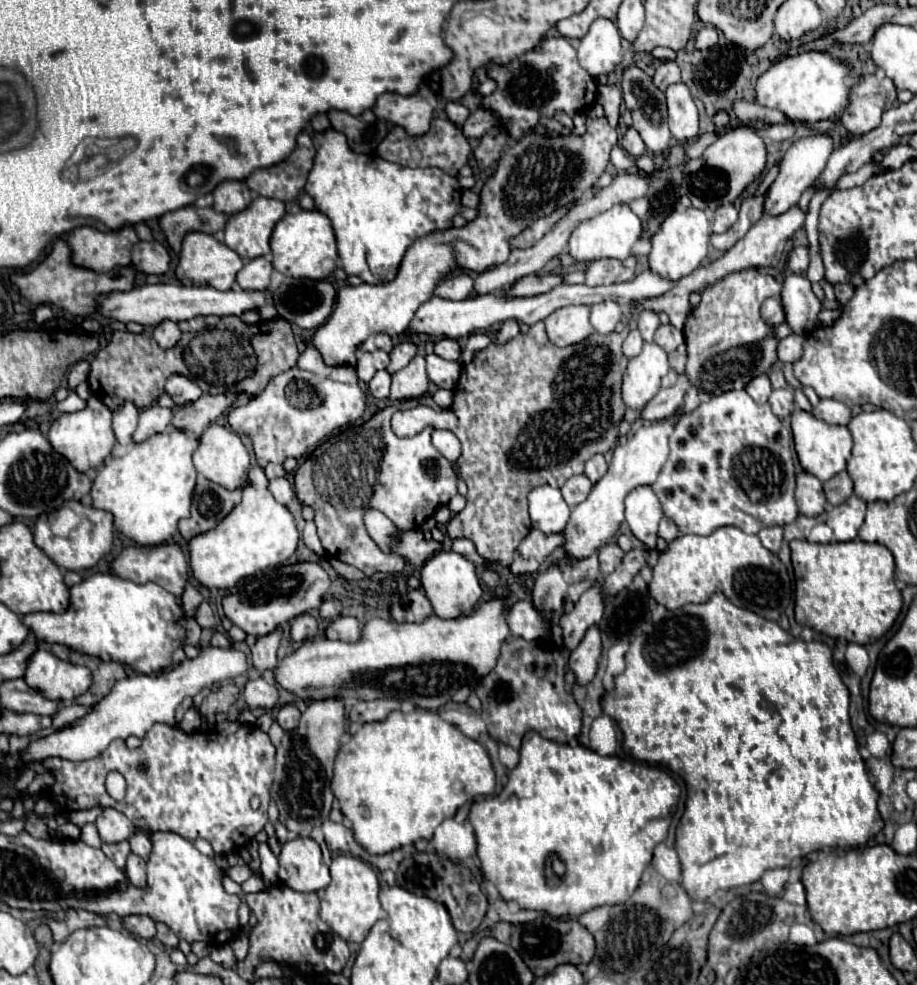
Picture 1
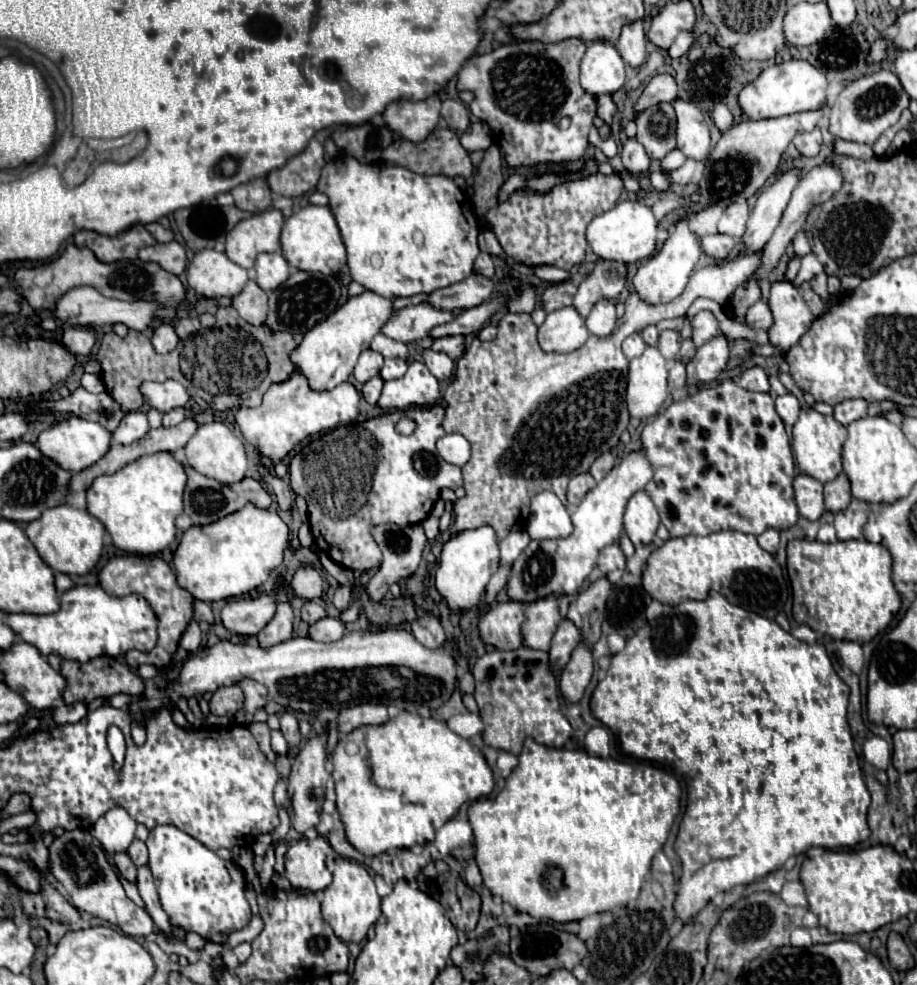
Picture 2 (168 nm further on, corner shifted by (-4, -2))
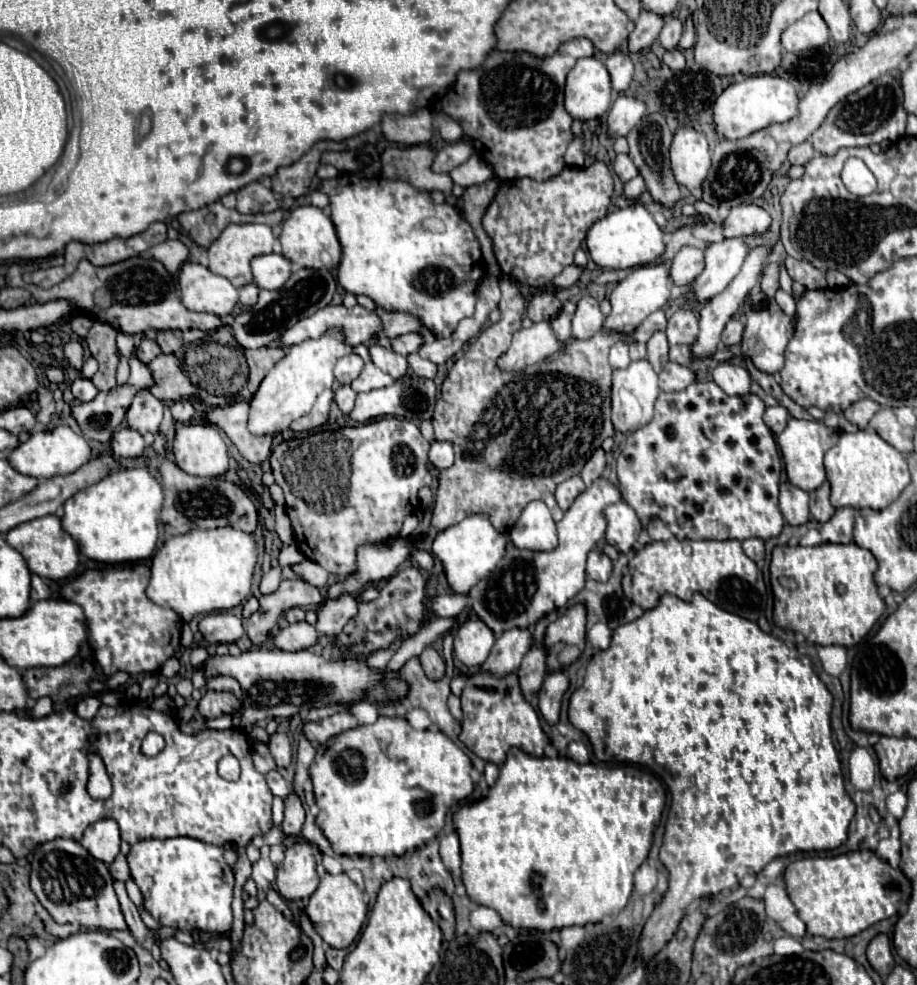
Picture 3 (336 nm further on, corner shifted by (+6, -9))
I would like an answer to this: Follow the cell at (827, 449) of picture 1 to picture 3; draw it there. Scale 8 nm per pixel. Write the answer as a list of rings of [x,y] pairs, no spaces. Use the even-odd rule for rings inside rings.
[[[790,419],[786,429],[782,431],[782,435],[776,435],[776,443],[780,447],[782,443],[782,457],[784,457],[784,467],[786,467],[786,475],[788,481],[804,491],[814,491],[818,489],[818,485],[822,485],[822,481],[826,479],[826,471],[824,471],[824,453],[834,447],[838,443],[838,431],[826,427],[822,421],[804,421],[804,419]]]

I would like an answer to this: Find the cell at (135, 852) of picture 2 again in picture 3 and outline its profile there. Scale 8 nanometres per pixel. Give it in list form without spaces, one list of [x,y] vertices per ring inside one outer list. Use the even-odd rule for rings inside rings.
[[[118,855],[112,863],[110,863],[110,873],[116,881],[126,881],[130,879],[130,869],[128,869],[128,863],[126,863],[126,857],[124,855]]]

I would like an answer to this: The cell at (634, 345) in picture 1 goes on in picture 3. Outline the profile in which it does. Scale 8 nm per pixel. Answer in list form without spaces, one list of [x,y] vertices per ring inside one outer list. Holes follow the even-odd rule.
[[[616,341],[610,347],[608,363],[612,365],[612,369],[622,369],[622,367],[630,365],[630,355],[628,355],[628,343],[626,341]]]

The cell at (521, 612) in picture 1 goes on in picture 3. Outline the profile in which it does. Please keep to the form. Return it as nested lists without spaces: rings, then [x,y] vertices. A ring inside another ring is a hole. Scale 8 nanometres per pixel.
[[[466,621],[454,635],[454,655],[466,667],[480,667],[494,645],[494,633],[482,621]]]

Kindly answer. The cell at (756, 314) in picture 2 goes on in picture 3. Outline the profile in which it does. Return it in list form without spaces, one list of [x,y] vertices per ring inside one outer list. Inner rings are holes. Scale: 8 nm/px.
[[[730,319],[722,331],[722,343],[724,345],[738,345],[742,341],[742,331],[744,331],[744,323],[740,323],[738,319]]]

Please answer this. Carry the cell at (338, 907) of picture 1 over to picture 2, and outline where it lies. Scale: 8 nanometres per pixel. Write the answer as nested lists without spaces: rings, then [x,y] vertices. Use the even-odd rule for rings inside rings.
[[[338,858],[334,864],[334,880],[332,884],[324,890],[324,900],[322,900],[322,916],[324,920],[332,926],[334,934],[344,940],[344,942],[362,942],[370,930],[370,926],[380,918],[380,896],[376,892],[374,878],[370,872],[346,858]]]

